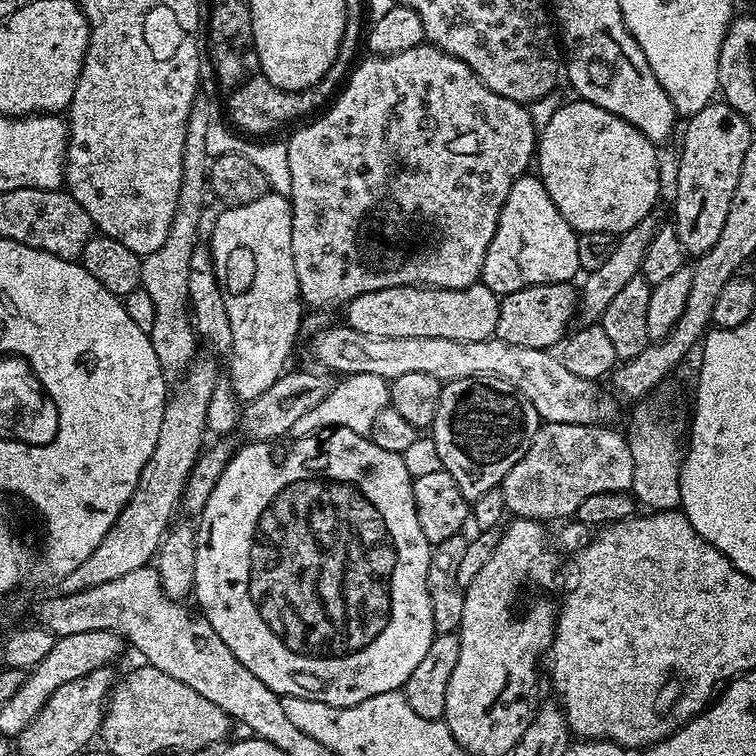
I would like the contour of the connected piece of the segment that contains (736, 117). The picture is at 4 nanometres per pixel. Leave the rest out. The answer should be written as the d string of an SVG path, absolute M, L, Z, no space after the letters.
M713 102L698 110L698 114L691 116L687 124L684 141L680 144L680 161L676 164L674 227L685 253L695 258L706 254L722 234L754 130L746 118L738 114L738 110L723 102Z

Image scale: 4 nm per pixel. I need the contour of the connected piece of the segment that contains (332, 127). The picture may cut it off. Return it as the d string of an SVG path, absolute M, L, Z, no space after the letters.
M425 42L393 56L372 54L367 58L369 60L361 59L351 69L339 95L315 117L316 126L301 123L297 127L301 128L293 131L286 140L294 142L286 144L290 174L294 174L291 178L294 184L286 189L292 201L290 246L294 254L294 274L298 274L300 299L309 309L332 308L335 304L344 306L358 294L386 290L390 286L422 284L430 288L465 288L477 283L484 270L486 250L494 238L502 206L510 194L510 186L514 186L517 178L529 171L528 163L531 160L533 163L538 152L538 130L532 121L531 111L510 98L494 94L494 90L487 88L478 74L466 66L466 62L446 54L436 45Z

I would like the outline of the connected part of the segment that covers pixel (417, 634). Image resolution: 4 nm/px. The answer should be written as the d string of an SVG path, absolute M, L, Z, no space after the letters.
M334 428L320 435L292 438L287 442L254 440L245 443L245 445L245 448L237 447L233 451L226 470L222 470L222 478L218 478L210 498L206 498L206 506L198 514L200 524L198 523L196 528L196 557L194 558L194 582L192 583L194 600L200 603L198 612L206 618L206 622L210 622L210 626L214 626L218 638L222 638L222 642L226 642L226 646L230 646L230 650L234 650L234 658L238 658L238 662L242 662L242 666L246 666L246 670L250 670L250 674L254 674L254 678L266 682L266 686L270 686L270 690L274 690L276 695L281 698L317 700L318 702L326 702L329 708L352 708L358 702L366 702L370 698L374 698L374 694L386 694L403 689L404 683L410 678L410 674L414 674L414 670L418 667L418 662L422 662L426 650L430 650L432 637L437 635L432 617L432 607L430 606L430 594L428 593L428 567L430 566L433 545L428 543L426 534L422 534L422 526L418 526L418 510L414 506L414 490L412 489L414 478L406 470L403 455L390 450L382 450L382 446L374 446L371 438L359 436L349 428Z

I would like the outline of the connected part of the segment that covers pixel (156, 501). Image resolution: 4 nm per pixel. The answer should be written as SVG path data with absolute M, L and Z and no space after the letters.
M197 355L196 359L189 364L188 371L177 383L181 384L176 388L176 396L169 395L167 397L162 426L158 434L158 446L154 446L154 454L150 458L150 462L146 462L146 466L140 471L138 486L134 486L134 494L126 502L126 506L118 514L118 518L114 518L114 526L110 526L110 530L106 530L106 538L102 538L102 542L98 542L94 554L90 554L90 558L86 558L86 562L82 562L82 566L78 566L78 570L62 577L58 584L60 592L86 590L90 586L98 586L102 582L120 578L122 574L128 574L130 570L143 568L153 563L156 552L160 549L160 543L164 541L164 537L167 536L168 529L173 523L172 515L175 514L176 508L178 512L178 505L184 499L184 487L188 481L190 470L196 459L199 458L202 445L205 443L204 427L207 426L208 419L210 419L210 398L218 383L216 364L211 360L213 357L208 356Z

